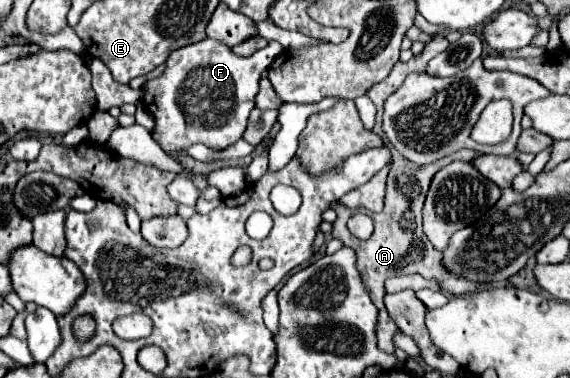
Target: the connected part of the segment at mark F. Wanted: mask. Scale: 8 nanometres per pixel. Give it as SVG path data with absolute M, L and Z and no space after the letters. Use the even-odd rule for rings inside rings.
M203 39L173 51L167 59L165 73L143 85L143 103L155 117L153 139L165 153L179 153L195 143L203 143L211 149L225 149L237 143L255 107L261 73L281 51L283 47L277 41L269 41L269 45L257 53L239 57L215 39Z

